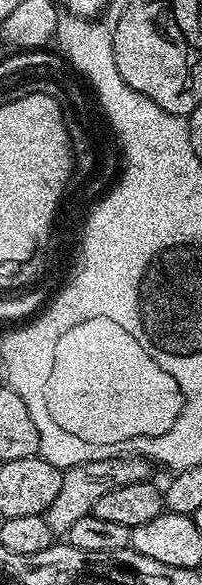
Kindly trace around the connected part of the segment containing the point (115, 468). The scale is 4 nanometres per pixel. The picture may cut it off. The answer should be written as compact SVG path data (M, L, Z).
M116 456L113 458L102 458L92 462L83 462L79 466L71 466L63 471L61 480L61 492L57 492L57 500L49 504L46 512L47 523L56 536L65 536L77 520L81 520L86 514L91 513L93 504L105 496L113 488L125 488L125 484L137 484L146 482L152 477L152 463L146 457L143 458L123 458Z

